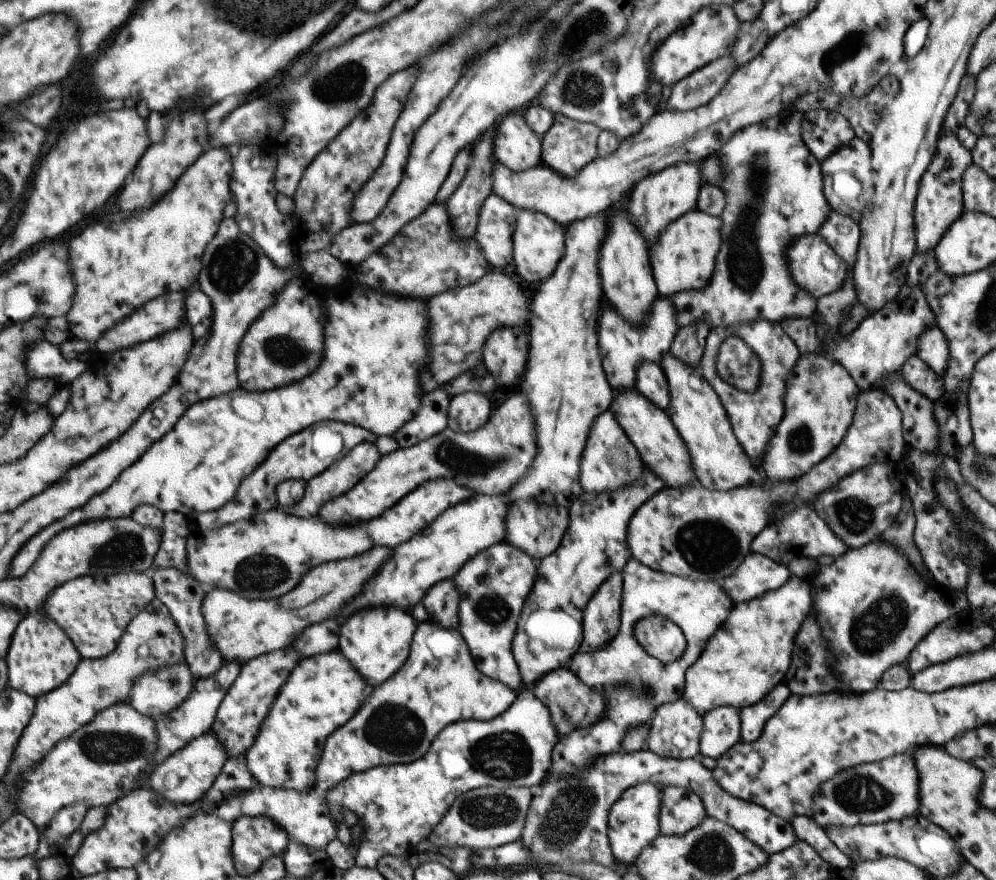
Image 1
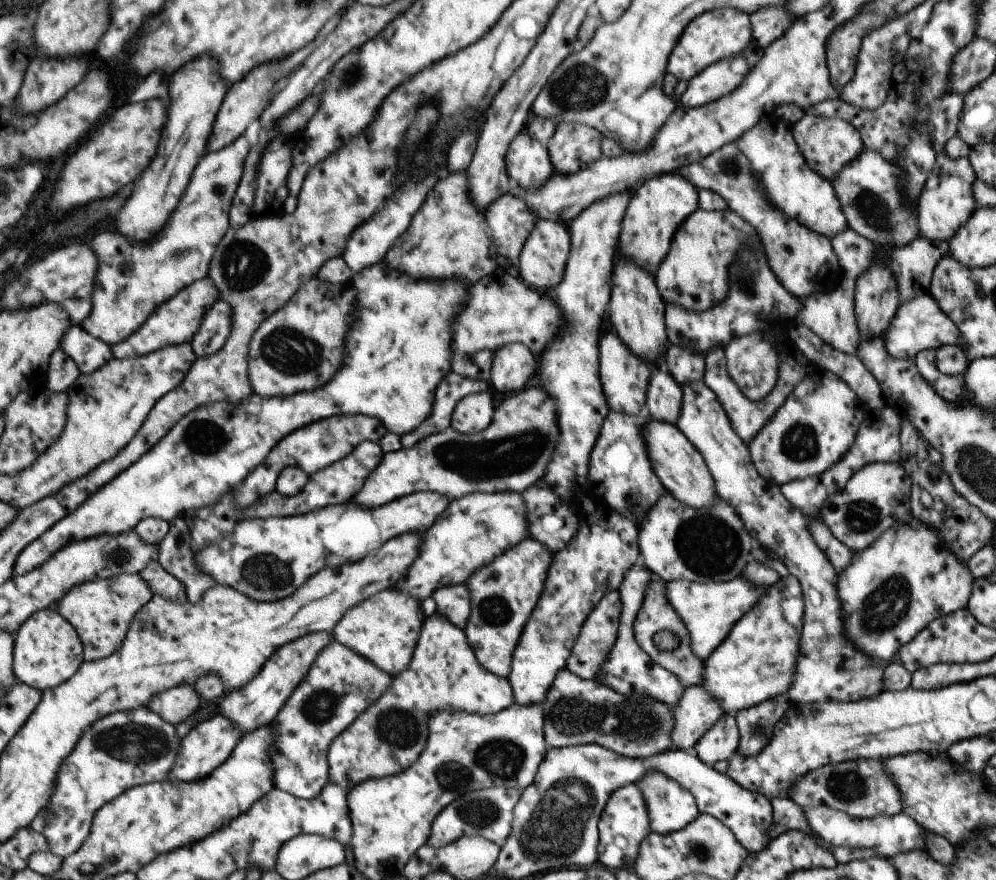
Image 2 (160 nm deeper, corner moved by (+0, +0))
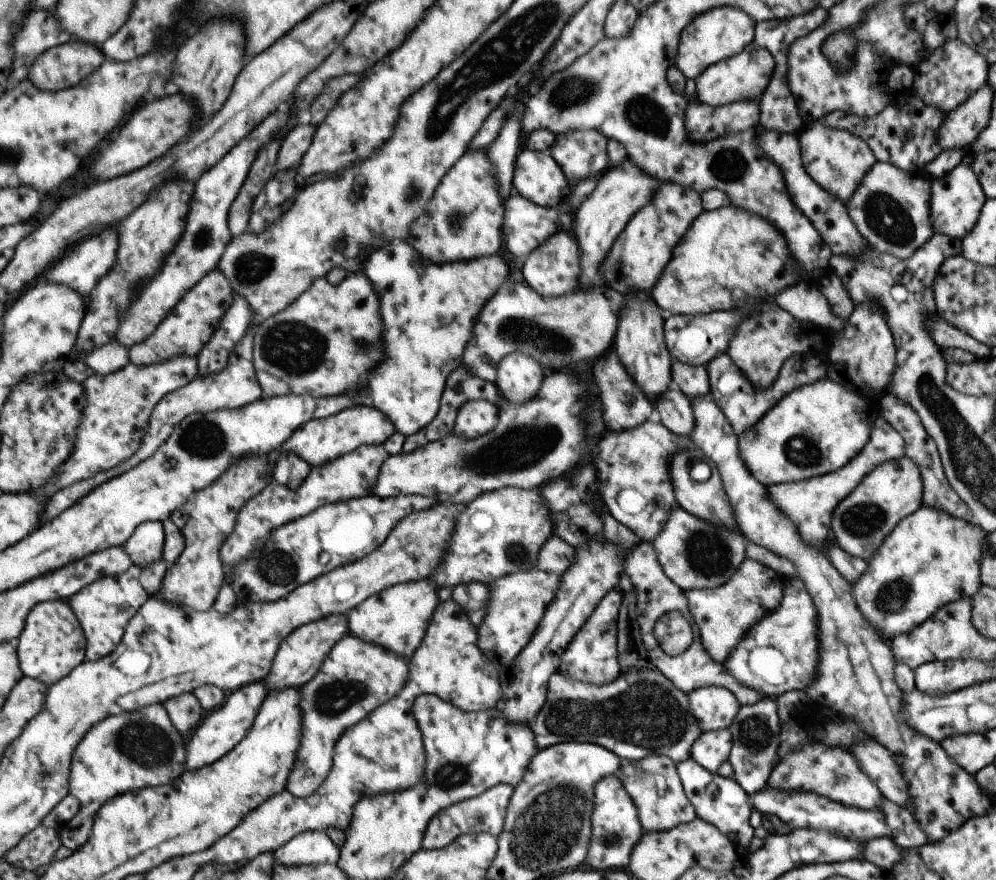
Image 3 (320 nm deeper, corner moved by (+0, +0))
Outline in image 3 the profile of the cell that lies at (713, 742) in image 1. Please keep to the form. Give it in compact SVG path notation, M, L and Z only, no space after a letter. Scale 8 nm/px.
M728 729L703 731L691 745L689 758L707 772L715 774L721 762L728 760L731 743Z

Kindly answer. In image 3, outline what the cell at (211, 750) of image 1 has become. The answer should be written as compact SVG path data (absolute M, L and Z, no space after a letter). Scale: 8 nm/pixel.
M259 681L233 692L223 706L207 713L201 724L187 736L187 770L198 771L210 767L241 743L250 734L269 694L265 682Z

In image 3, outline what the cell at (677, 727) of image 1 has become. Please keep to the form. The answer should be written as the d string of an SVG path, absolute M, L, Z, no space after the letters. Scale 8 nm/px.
M708 686L691 691L685 705L698 722L699 732L727 729L740 704L726 688Z

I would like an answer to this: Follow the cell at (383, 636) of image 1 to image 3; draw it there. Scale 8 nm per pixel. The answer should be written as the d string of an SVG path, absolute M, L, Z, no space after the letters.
M425 579L418 581L411 581L403 584L396 584L387 590L380 592L379 594L370 596L369 599L364 600L357 608L354 608L353 611L349 613L350 618L350 632L349 634L355 635L358 637L363 637L366 641L371 641L372 643L383 645L386 649L390 651L396 652L399 656L407 658L407 660L411 660L412 656L417 652L418 648L422 646L423 639L426 638L427 631L430 628L430 622L434 618L435 611L438 610L439 603L439 594L437 591L440 586L433 579Z

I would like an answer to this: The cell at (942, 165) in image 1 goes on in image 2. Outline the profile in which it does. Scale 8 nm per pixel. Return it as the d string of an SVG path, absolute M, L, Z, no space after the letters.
M943 151L935 155L929 176L916 200L918 236L927 240L948 241L977 208L972 193L976 176L967 157L949 158Z

